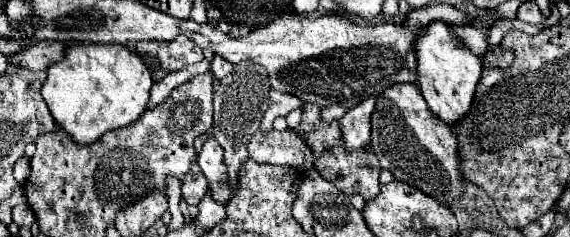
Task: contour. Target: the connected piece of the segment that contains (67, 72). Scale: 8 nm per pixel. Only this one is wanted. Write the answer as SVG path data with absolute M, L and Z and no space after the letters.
M74 43L64 51L62 61L46 69L42 97L56 123L76 143L94 143L110 129L134 123L150 97L152 75L138 55L118 43L86 45Z

